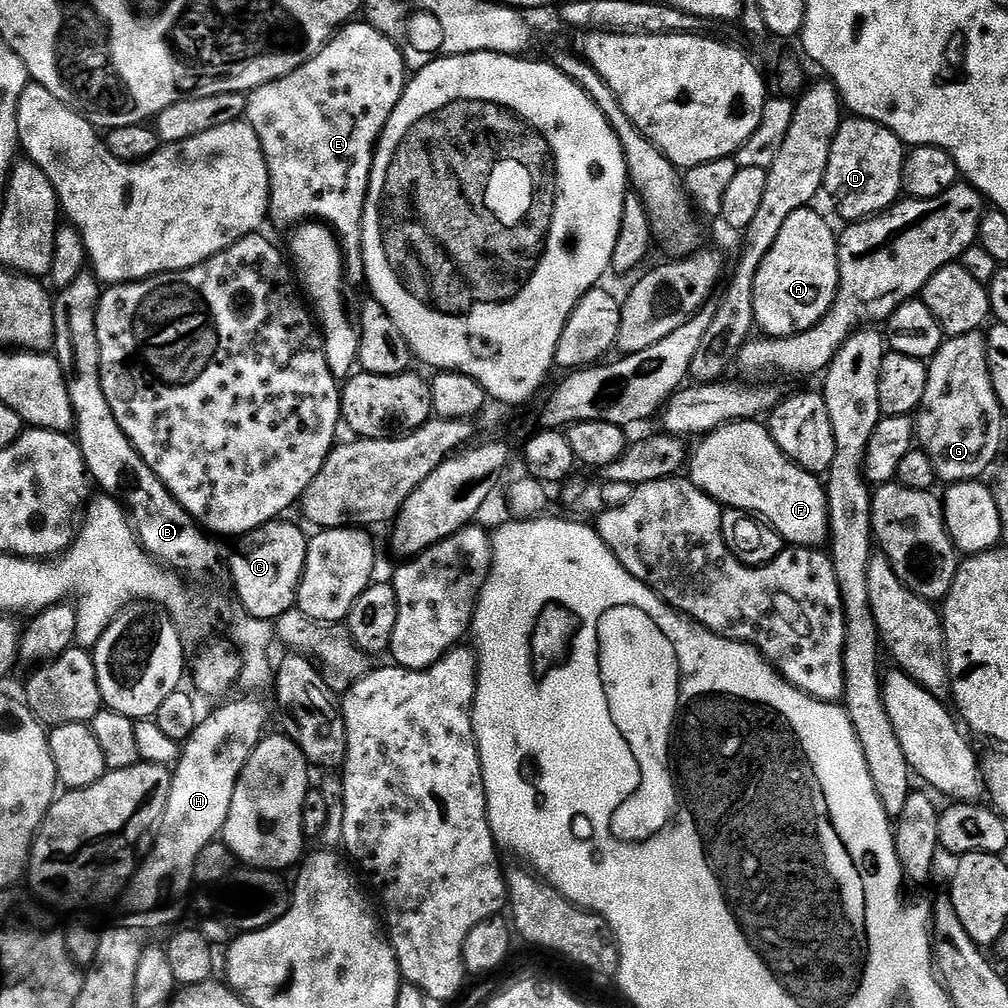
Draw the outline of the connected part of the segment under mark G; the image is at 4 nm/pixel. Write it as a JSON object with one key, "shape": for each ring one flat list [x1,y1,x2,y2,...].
{"shape":[[983,331,947,337,927,361,926,394,914,416,916,440,924,453,932,459,934,470,945,485,961,484,964,480,979,481,980,476,996,460,1000,443,1004,440,1005,409,1000,407,990,382,988,369,988,341]]}

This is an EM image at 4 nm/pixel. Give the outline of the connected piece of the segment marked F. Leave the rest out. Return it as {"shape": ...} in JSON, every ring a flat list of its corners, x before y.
{"shape":[[749,418,725,424,709,432,699,441,696,453,691,453,690,479,696,487,711,496,725,509,738,508,742,512,763,518,789,545,815,548,823,545,828,538,828,494,819,475,798,467,774,442,772,433,763,423]]}

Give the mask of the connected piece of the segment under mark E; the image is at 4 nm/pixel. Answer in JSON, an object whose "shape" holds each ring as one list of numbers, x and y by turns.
{"shape":[[349,22,337,31,336,35,324,45,320,52,313,52,305,59,298,70,286,74,286,78,278,78,269,84,262,84,259,88,253,88,247,93,248,111,246,119,249,126,258,134,258,142,262,146,262,154,266,158,268,177,270,178,270,194,268,195,268,215,271,223,276,223,280,228,291,229,293,226,300,226,308,221,323,222,330,226,332,232,342,241,342,248,345,253,359,257,362,252,362,225,364,223,364,203,368,197,368,183,372,173,372,158,376,155,376,142,380,139,386,122,398,106,398,102,404,93,406,83,406,65,404,55,398,50,398,46,390,38,386,38,373,24,367,22]]}

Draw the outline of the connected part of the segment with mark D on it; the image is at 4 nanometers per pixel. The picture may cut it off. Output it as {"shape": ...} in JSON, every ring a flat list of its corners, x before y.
{"shape":[[863,118,848,119,841,123,832,143,830,162,826,166,823,191,832,195,832,200,836,203,836,212,844,219,844,222,855,222,867,220,869,216,877,216,880,212,886,212,901,199,904,187,906,145,888,128,875,124,873,120]]}

